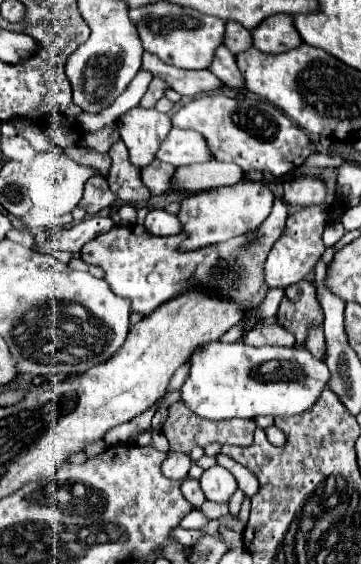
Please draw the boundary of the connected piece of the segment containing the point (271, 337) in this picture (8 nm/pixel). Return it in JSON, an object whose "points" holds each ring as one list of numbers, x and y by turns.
{"points":[[258,322,244,338,244,344,250,346,294,346,294,336,288,330,282,330,282,326,278,326,276,322]]}

